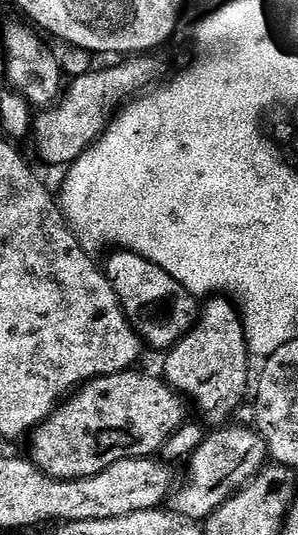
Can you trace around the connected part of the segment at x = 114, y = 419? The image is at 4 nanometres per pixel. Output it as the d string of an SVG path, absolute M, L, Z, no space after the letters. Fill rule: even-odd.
M126 371L97 377L87 381L72 395L66 396L61 404L53 410L53 414L33 430L28 438L28 456L48 477L57 481L83 479L91 475L99 475L99 471L107 471L111 463L119 463L123 459L136 457L152 458L181 429L185 421L185 405L187 401L168 381L160 376L152 377L149 373Z

